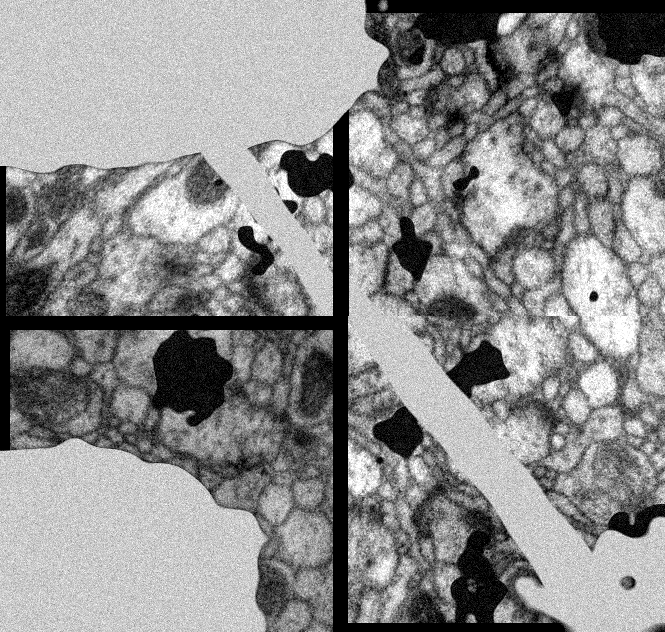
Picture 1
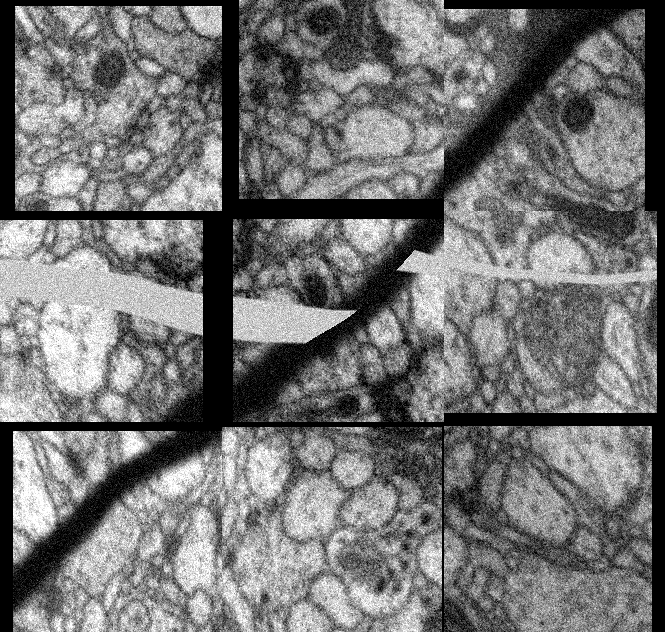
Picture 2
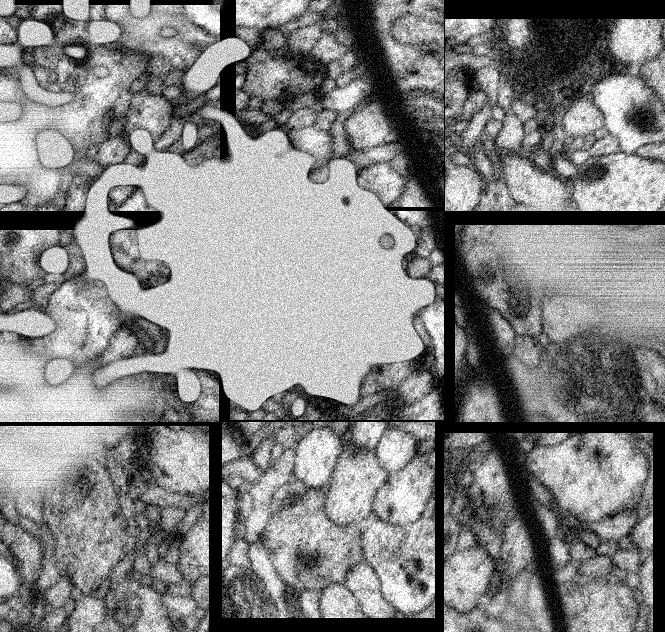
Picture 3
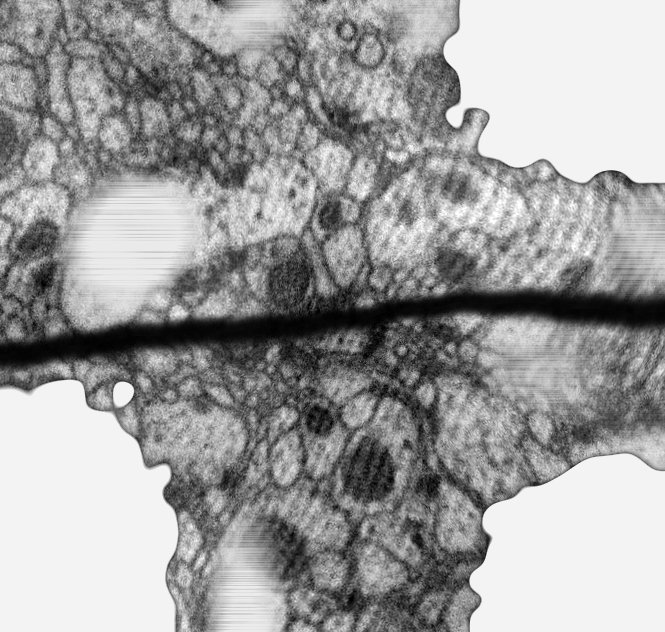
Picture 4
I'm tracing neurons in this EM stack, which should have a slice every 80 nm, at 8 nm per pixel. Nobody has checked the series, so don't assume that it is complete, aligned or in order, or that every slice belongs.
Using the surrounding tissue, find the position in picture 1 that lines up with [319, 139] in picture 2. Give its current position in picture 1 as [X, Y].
[401, 156]

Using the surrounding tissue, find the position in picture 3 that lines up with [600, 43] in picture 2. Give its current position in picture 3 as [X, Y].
[637, 117]

